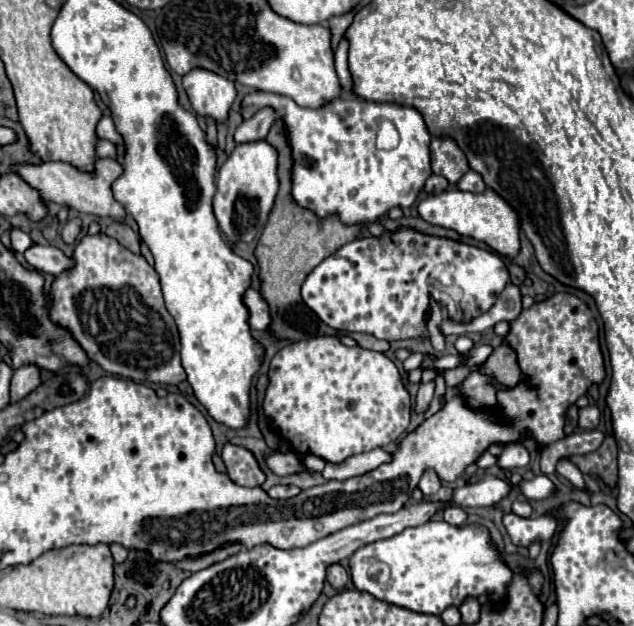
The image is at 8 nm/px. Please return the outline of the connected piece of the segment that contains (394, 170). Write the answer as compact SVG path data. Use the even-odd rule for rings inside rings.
M253 91L243 97L241 117L243 119L253 117L263 107L271 107L283 117L283 125L285 125L285 133L287 133L287 141L291 145L291 157L293 157L291 195L295 197L295 203L299 207L311 209L313 213L319 213L319 217L337 215L339 221L343 221L345 225L361 225L361 223L377 221L383 213L387 213L393 207L401 207L401 209L411 207L419 197L419 191L423 189L425 179L431 175L431 165L429 165L431 135L423 123L421 113L413 107L405 107L397 103L375 103L359 97L351 97L351 99L337 97L335 101L329 101L319 109L307 109L301 105L295 105L291 97L283 97L267 91ZM379 119L393 121L399 133L399 145L391 151L381 151L375 145Z

